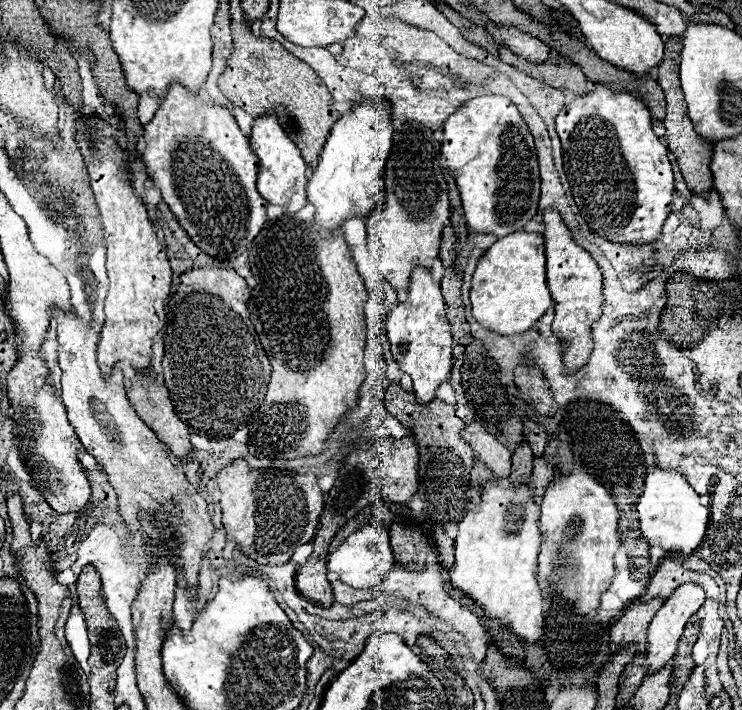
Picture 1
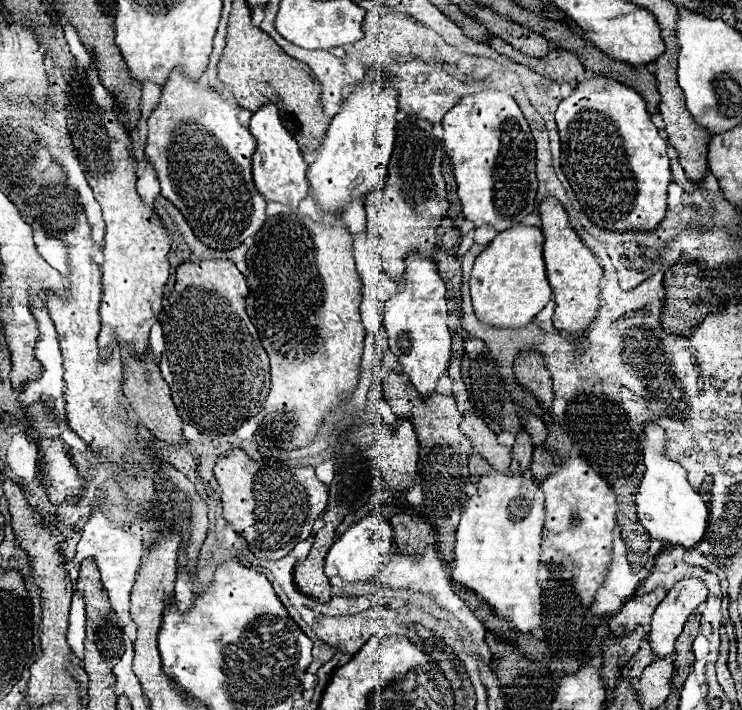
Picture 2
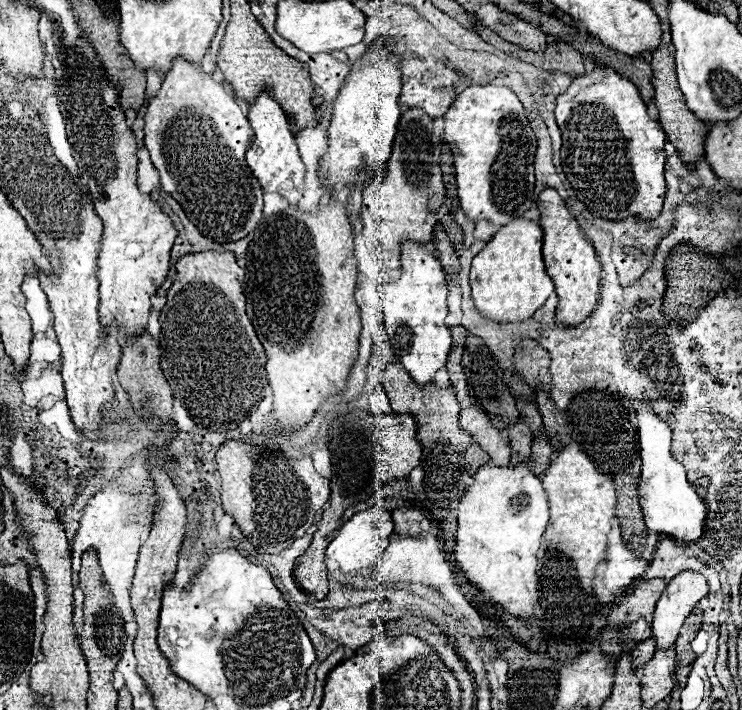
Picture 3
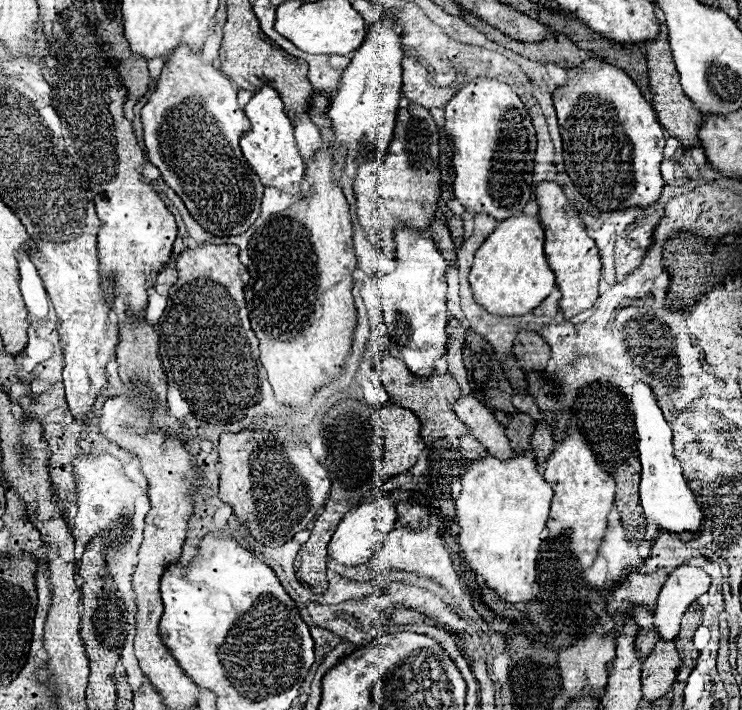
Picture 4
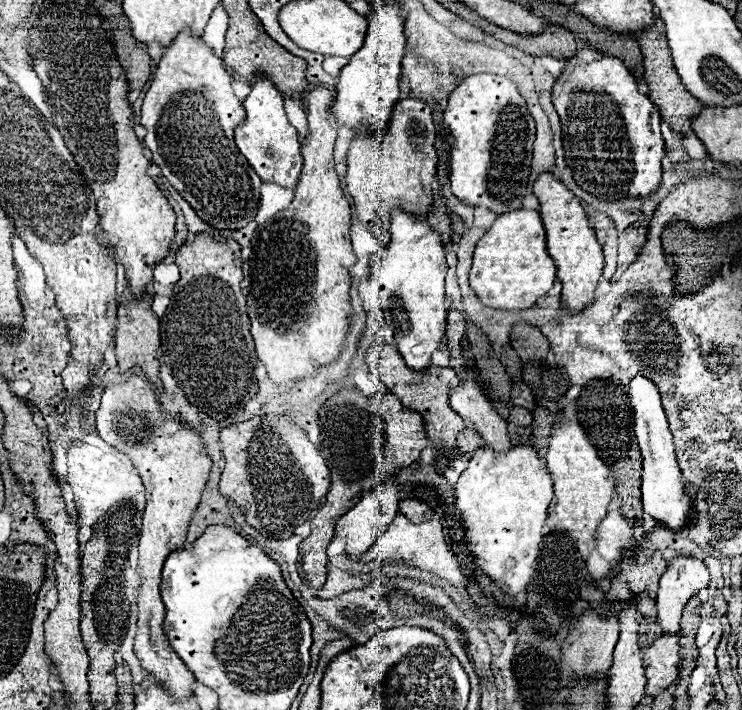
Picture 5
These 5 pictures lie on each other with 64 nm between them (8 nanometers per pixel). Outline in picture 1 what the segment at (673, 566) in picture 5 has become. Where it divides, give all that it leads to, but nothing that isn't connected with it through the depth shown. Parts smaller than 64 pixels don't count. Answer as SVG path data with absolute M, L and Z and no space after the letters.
M686 582L682 586L678 586L672 596L668 596L662 604L662 608L656 612L654 620L650 622L650 628L648 628L648 660L646 660L646 666L648 666L648 672L654 672L654 668L662 668L664 664L668 664L672 660L672 656L676 654L676 644L684 632L684 626L686 622L690 620L692 614L698 612L698 608L704 604L706 600L706 592L702 590L700 584L694 584L694 582Z

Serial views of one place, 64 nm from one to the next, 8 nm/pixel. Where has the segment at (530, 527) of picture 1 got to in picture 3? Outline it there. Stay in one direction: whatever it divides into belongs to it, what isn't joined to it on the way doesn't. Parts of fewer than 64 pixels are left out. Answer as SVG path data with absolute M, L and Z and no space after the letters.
M492 460L476 470L472 484L466 488L464 498L458 506L458 530L456 530L456 558L460 560L460 570L472 580L490 600L498 602L506 612L516 614L522 620L534 616L534 606L538 604L538 548L542 532L546 530L548 512L548 492L544 490L540 478L526 466L506 466L500 468Z

